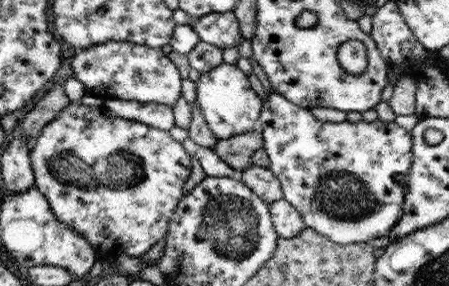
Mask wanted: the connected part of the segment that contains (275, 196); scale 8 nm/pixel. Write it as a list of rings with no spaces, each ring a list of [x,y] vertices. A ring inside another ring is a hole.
[[[252,165],[238,174],[243,183],[268,204],[283,197],[282,187],[277,176],[269,169]]]

